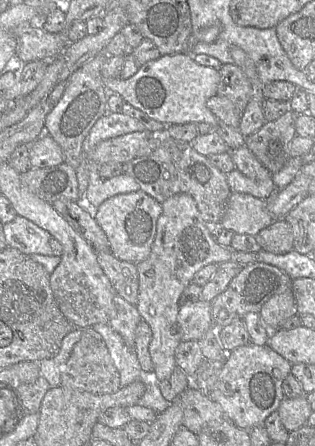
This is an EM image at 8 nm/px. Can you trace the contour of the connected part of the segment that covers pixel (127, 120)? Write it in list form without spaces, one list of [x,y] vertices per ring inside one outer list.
[[[107,113],[99,118],[91,128],[84,142],[85,155],[86,157],[89,156],[89,152],[103,140],[144,130],[146,128],[141,122],[128,115],[123,113]]]

